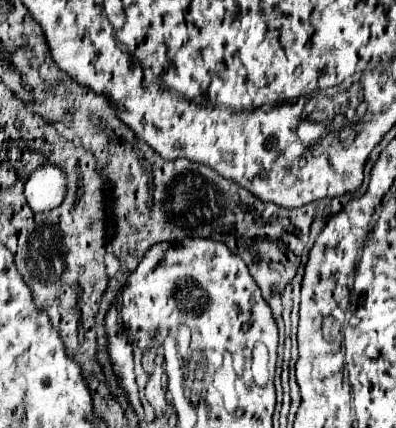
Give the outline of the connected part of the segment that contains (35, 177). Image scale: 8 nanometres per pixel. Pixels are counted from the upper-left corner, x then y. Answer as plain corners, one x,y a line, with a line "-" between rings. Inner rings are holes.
44,161
30,173
30,177
24,185
24,195
28,199
28,205
36,213
58,207
66,197
64,169
52,161

